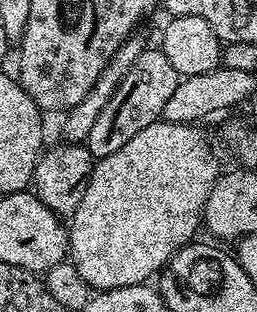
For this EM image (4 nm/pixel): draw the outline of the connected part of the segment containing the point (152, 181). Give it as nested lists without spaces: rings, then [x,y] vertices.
[[[160,121],[145,125],[117,153],[109,153],[109,157],[96,162],[85,185],[85,197],[81,197],[77,213],[69,217],[70,262],[96,292],[125,289],[154,280],[167,262],[198,236],[195,234],[201,231],[209,193],[221,174],[219,159],[206,133],[199,130],[203,129],[189,123]]]

